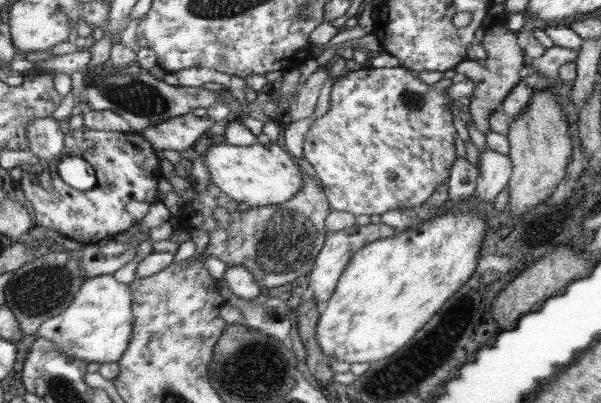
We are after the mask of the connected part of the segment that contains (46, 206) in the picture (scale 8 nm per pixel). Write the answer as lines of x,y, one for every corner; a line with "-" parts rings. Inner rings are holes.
85,125
80,127
79,129
75,129
69,126
67,133
64,133
64,153
62,156
78,156
84,158
93,168
96,170
96,186
91,188
91,190
77,190
76,188
67,188
67,183
62,180
53,180
53,187
55,191
53,193
47,192
45,189
40,188
39,186
35,186
33,184
33,169
32,174
25,174
23,178
21,177
20,186
21,190
24,193
25,198
31,202
33,205
33,214
35,214
35,222
38,225
42,225
45,228
50,228
54,231
60,232
63,234
63,237
72,238
73,240
77,240
77,242
81,242
82,244
95,245
101,244
106,239
110,239
113,236
116,236
120,233
131,232
132,229
136,226
135,220
133,217
127,213
125,210
125,205
130,200
137,200
137,202
144,202
146,206
150,206
157,202
157,182
159,182
159,158
157,158
157,154
153,152
153,147
149,144
149,142
145,139
145,137
137,132
129,132
129,133
116,133
115,131
106,131
106,130
91,130
87,128

